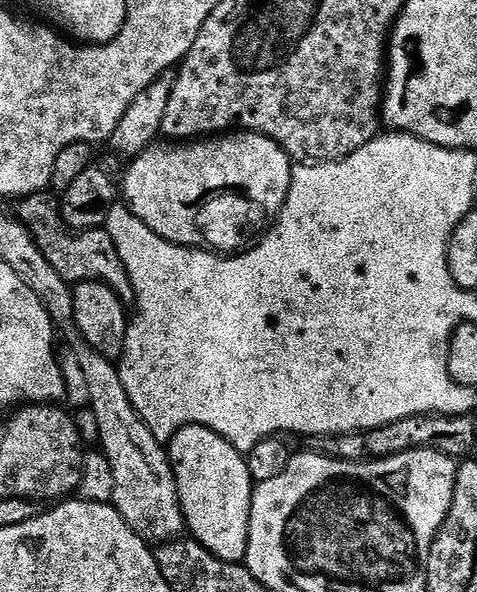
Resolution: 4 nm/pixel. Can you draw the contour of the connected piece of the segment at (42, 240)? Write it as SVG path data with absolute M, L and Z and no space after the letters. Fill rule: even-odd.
M47 190L26 194L17 202L18 220L29 232L29 236L33 236L37 248L41 248L41 252L45 255L45 260L53 264L53 269L56 270L57 276L61 276L61 280L72 284L100 282L113 288L113 292L117 292L123 303L134 303L135 289L129 280L125 260L121 260L121 252L117 252L117 244L113 244L113 236L109 236L105 228L72 230L65 224L63 213L59 211L59 203L60 199Z

